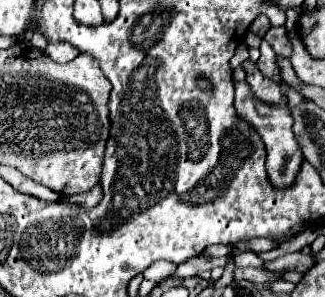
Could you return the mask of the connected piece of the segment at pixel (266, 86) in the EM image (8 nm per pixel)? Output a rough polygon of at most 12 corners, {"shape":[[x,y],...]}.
{"shape":[[245,60],[247,82],[259,100],[279,104],[279,84],[265,78],[251,60]]}

